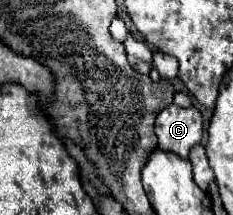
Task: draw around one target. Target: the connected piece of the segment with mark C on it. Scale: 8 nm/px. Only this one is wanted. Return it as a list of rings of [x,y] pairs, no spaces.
[[[170,105],[162,109],[156,117],[156,137],[158,149],[172,151],[186,159],[188,151],[202,139],[202,115],[196,107],[182,109]]]

